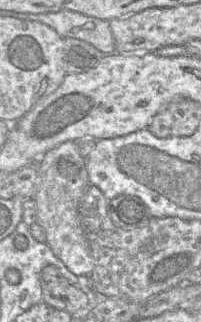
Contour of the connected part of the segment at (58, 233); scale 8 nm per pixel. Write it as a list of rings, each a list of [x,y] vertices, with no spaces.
[[[74,141],[63,142],[47,151],[41,157],[38,186],[33,196],[36,202],[36,223],[44,229],[46,233],[46,243],[50,246],[53,253],[76,276],[91,276],[94,268],[94,259],[91,256],[80,217],[80,202],[89,184],[86,158],[80,155]]]

